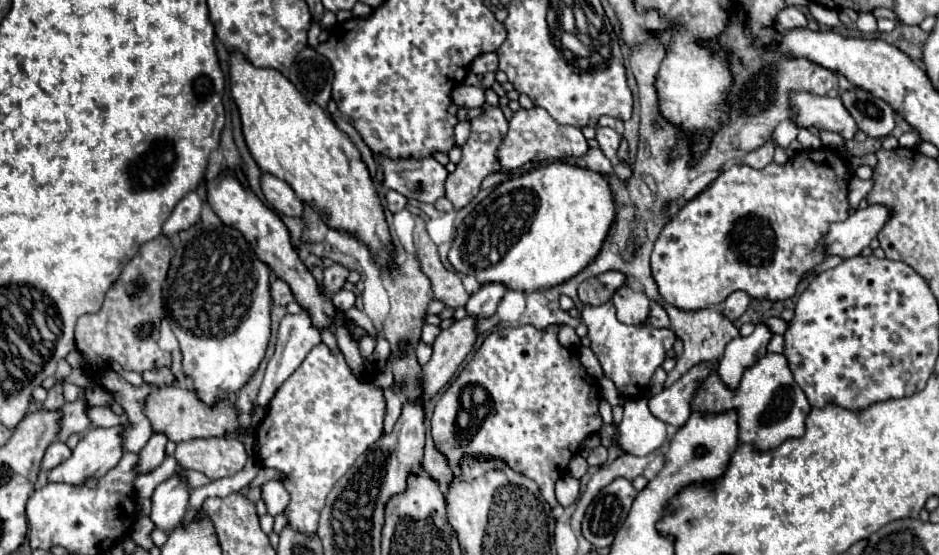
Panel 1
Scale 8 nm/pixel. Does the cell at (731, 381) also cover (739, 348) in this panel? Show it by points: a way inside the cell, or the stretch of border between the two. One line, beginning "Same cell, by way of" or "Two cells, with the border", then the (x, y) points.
Same cell, by way of (734, 365)

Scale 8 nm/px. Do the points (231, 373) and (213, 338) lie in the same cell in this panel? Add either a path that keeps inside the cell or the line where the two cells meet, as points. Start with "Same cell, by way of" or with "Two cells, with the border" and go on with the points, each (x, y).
Same cell, by way of (220, 356)

